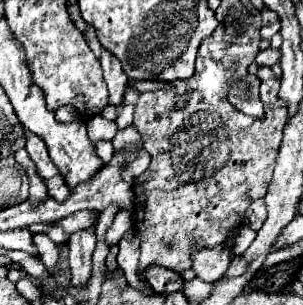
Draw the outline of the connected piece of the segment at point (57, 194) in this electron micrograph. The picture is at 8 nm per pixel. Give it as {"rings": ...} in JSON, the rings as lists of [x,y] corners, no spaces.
{"rings":[[[61,176],[51,178],[51,180],[45,182],[45,184],[47,184],[47,190],[49,190],[49,196],[51,196],[53,200],[57,200],[57,202],[63,202],[63,200],[71,194],[71,190],[65,186],[65,180],[63,180]]]}

